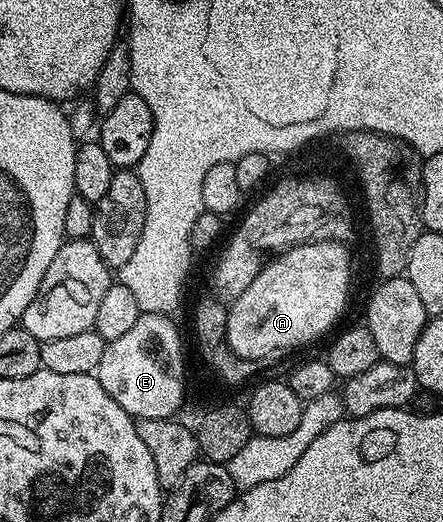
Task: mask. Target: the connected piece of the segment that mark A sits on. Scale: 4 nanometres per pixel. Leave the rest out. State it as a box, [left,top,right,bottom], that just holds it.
[227,241,351,362]

